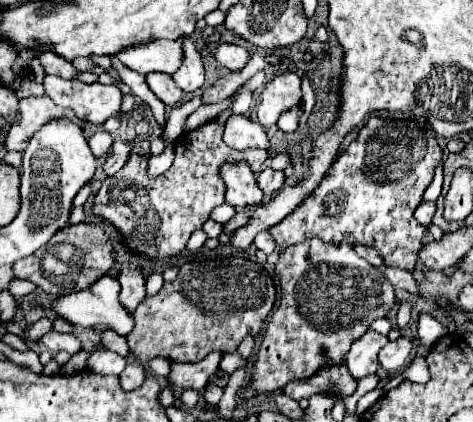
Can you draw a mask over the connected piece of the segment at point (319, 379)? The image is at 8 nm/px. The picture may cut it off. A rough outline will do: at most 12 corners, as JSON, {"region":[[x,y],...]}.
{"region":[[328,361],[282,391],[300,401],[326,393],[338,401],[358,387],[344,361]]}

